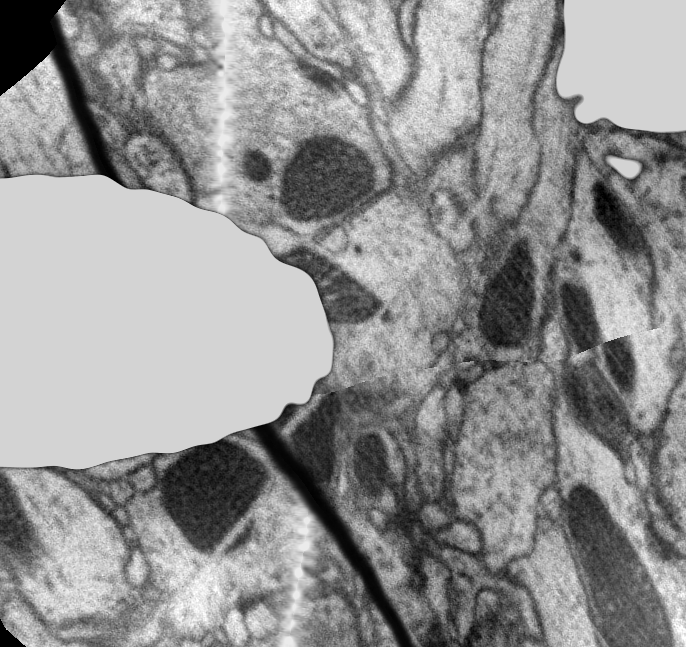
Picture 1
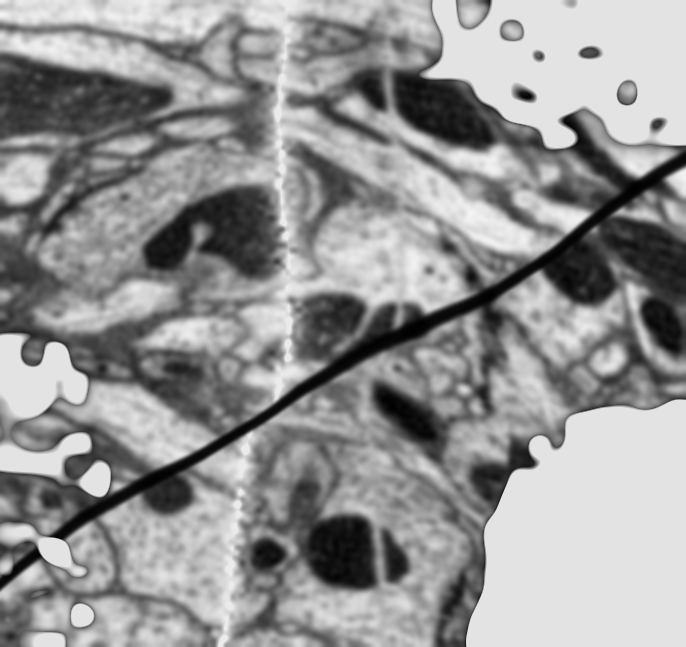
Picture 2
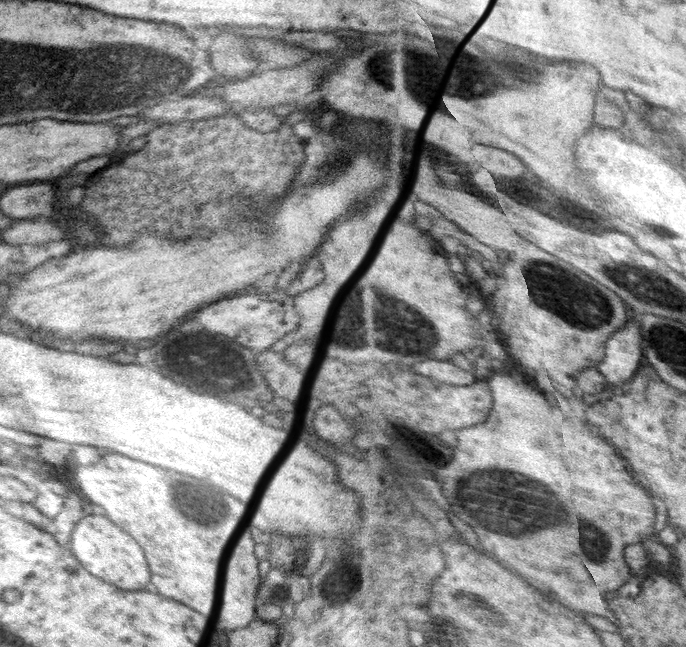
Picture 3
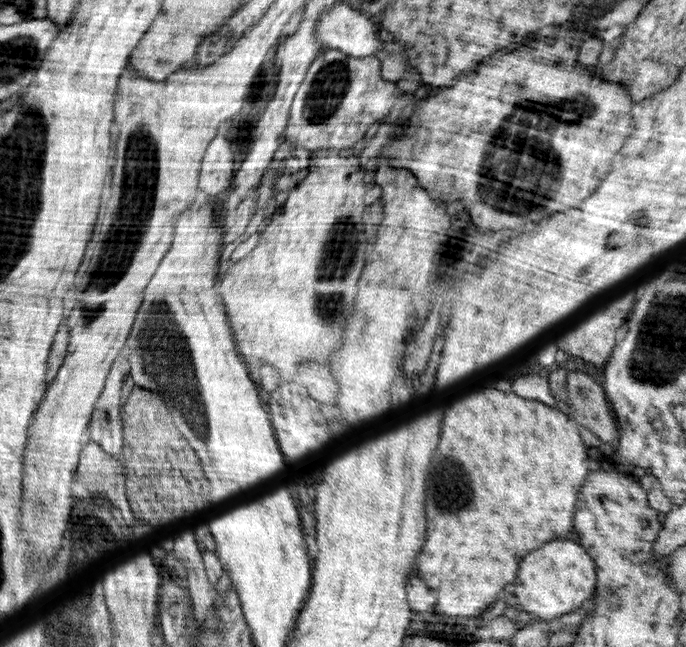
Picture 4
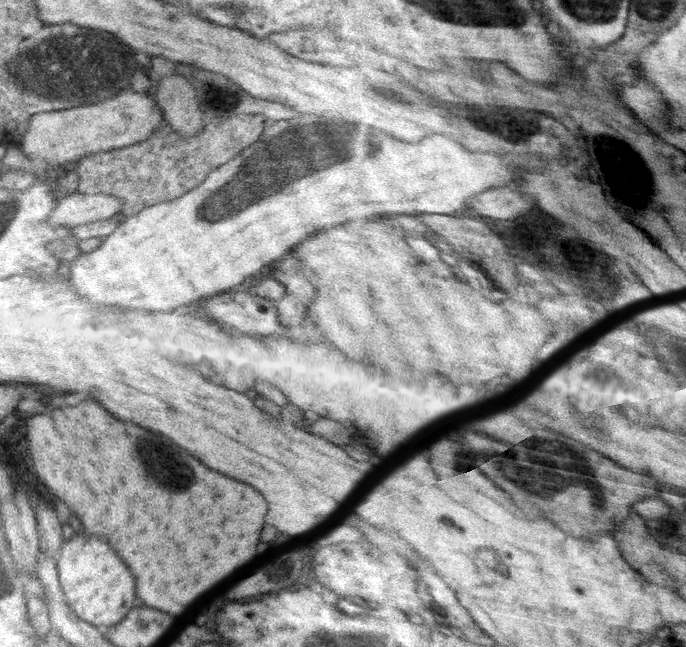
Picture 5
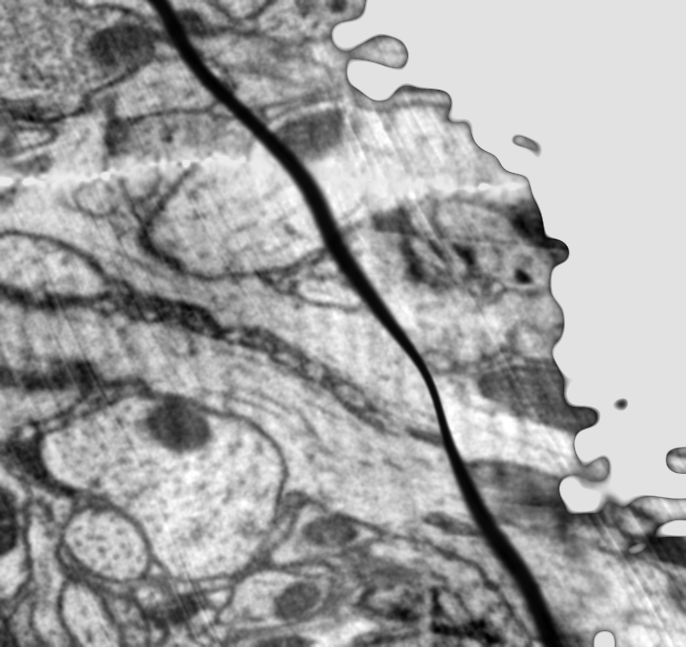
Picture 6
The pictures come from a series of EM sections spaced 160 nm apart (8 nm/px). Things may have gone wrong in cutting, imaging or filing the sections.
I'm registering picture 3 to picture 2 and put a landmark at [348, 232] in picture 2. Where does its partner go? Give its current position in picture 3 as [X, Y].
[345, 225]

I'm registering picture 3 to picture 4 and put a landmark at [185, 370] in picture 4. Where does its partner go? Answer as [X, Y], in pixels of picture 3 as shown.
[316, 187]

